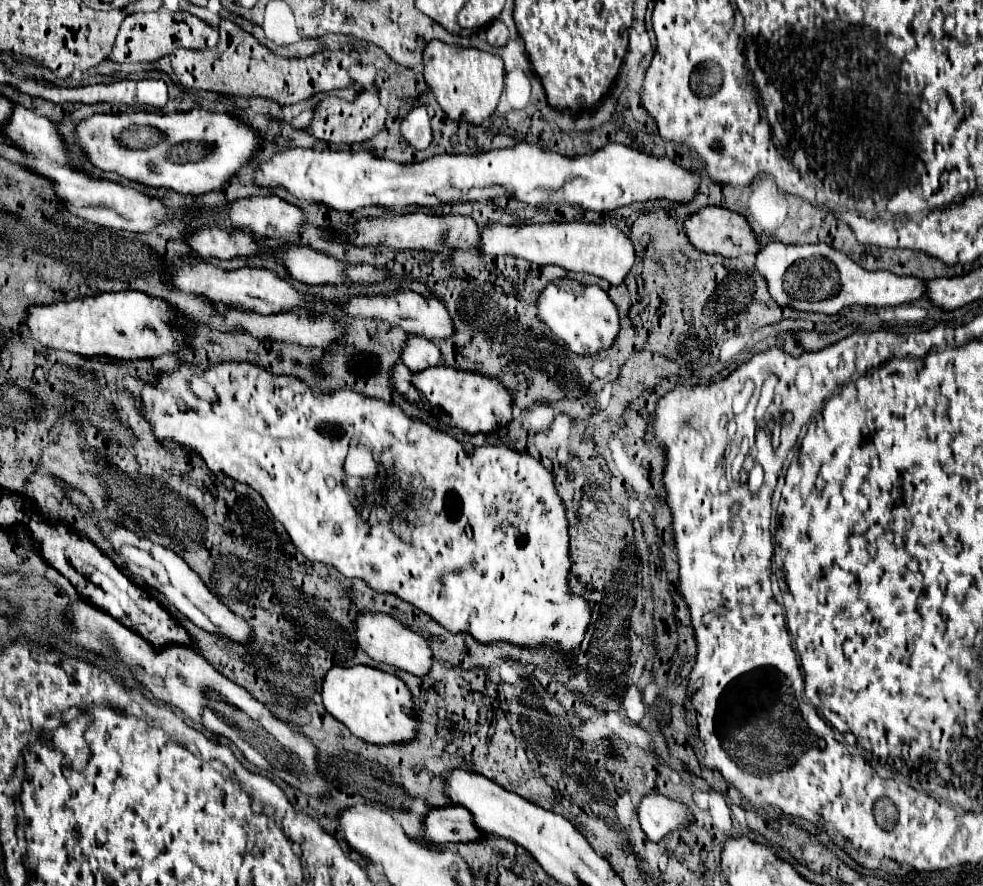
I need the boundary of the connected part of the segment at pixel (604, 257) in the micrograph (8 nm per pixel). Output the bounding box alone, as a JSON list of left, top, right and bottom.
[476,222,636,286]

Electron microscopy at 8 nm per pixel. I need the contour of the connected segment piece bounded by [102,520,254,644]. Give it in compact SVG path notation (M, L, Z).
M108 520L102 522L102 534L104 536L108 534L114 550L120 554L122 562L126 564L126 568L132 574L140 576L150 588L162 592L164 598L184 618L188 618L192 624L204 628L210 634L226 634L226 638L230 638L230 640L234 640L238 644L250 644L250 642L254 642L254 630L252 630L252 626L246 620L234 616L234 612L230 612L216 596L212 596L210 590L200 580L200 576L194 574L194 570L178 554L174 554L172 550L168 550L164 546L158 546L158 544L154 544L150 540L144 540L144 538L136 536L134 532L126 530L124 526L118 526L118 524L108 522Z

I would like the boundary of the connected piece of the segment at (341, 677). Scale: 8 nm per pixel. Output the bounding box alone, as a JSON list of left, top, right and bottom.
[322,666,418,744]

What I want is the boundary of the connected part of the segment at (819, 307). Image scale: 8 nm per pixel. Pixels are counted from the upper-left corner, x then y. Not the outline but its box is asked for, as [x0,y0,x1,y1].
[754,242,926,314]

